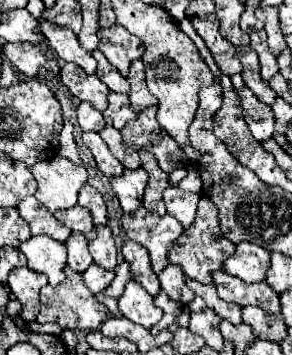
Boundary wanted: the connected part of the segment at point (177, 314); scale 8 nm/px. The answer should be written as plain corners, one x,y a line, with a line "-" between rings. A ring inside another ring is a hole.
163,291
155,297
155,305
163,311
163,319
151,329
153,333
157,333
157,331
169,327
171,323
181,325
181,327
187,327
187,323
189,323
189,311
187,311
187,305
175,303
175,301
169,299
167,293
163,293

